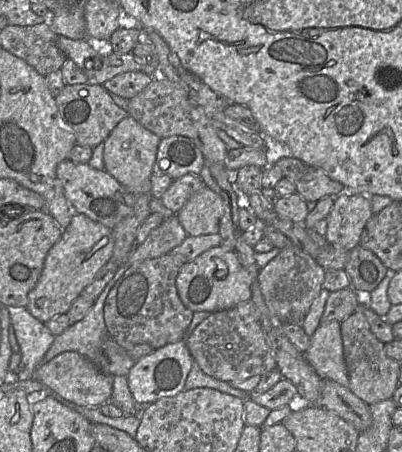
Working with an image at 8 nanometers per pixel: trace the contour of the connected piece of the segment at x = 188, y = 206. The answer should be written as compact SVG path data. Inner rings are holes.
M207 186L196 191L177 212L179 222L190 236L219 233L223 215L222 197Z

